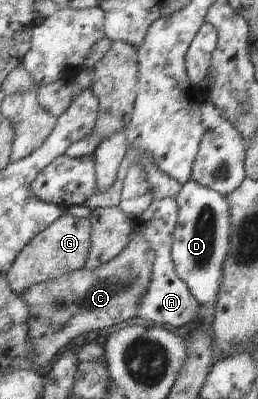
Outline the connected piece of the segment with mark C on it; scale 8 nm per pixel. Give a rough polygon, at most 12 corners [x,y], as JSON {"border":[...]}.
{"border":[[132,233],[103,266],[20,294],[44,373],[77,336],[138,316],[155,259]]}

